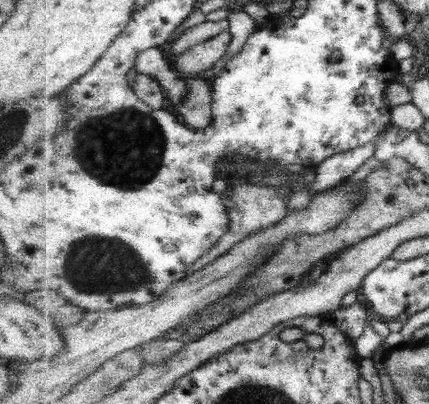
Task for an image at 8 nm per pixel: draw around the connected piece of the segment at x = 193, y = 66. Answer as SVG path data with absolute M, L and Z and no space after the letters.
M230 30L198 44L177 57L176 70L187 76L210 76L212 70L230 52L232 43L233 32Z

